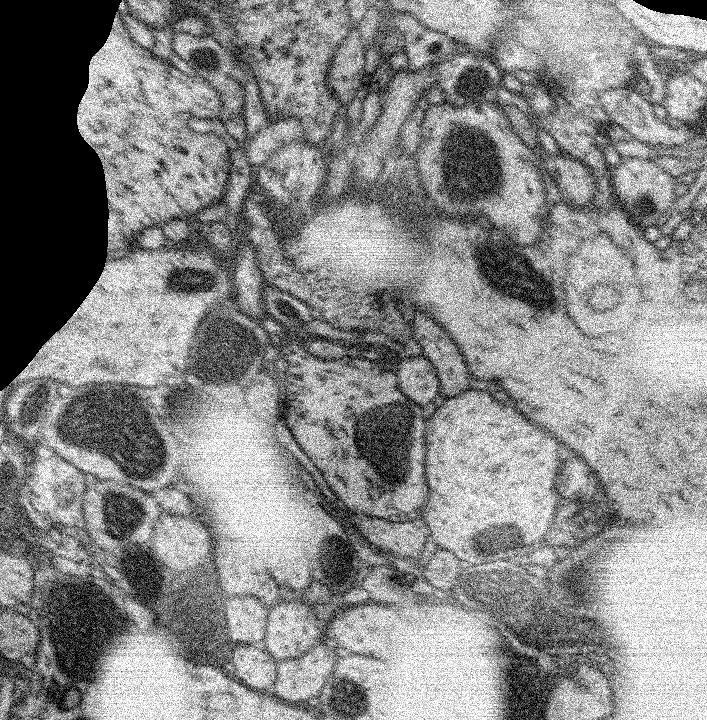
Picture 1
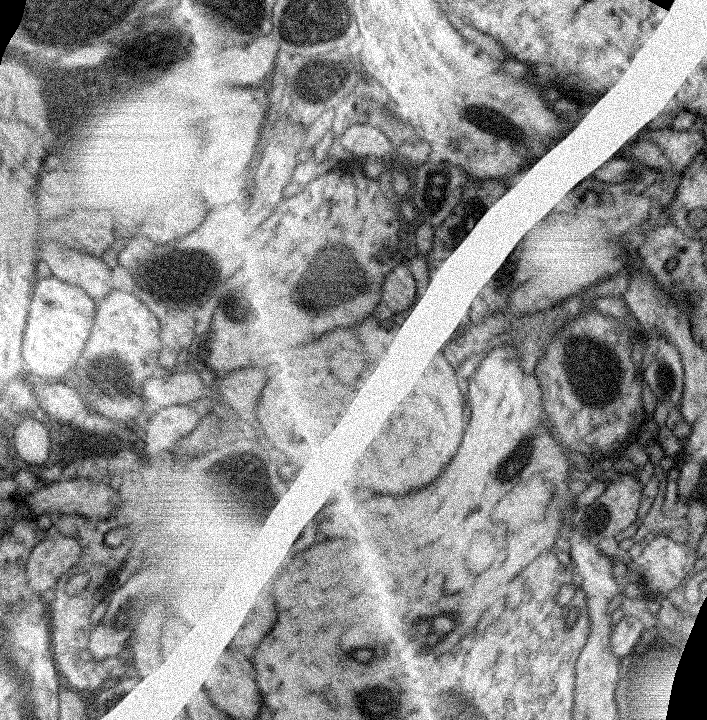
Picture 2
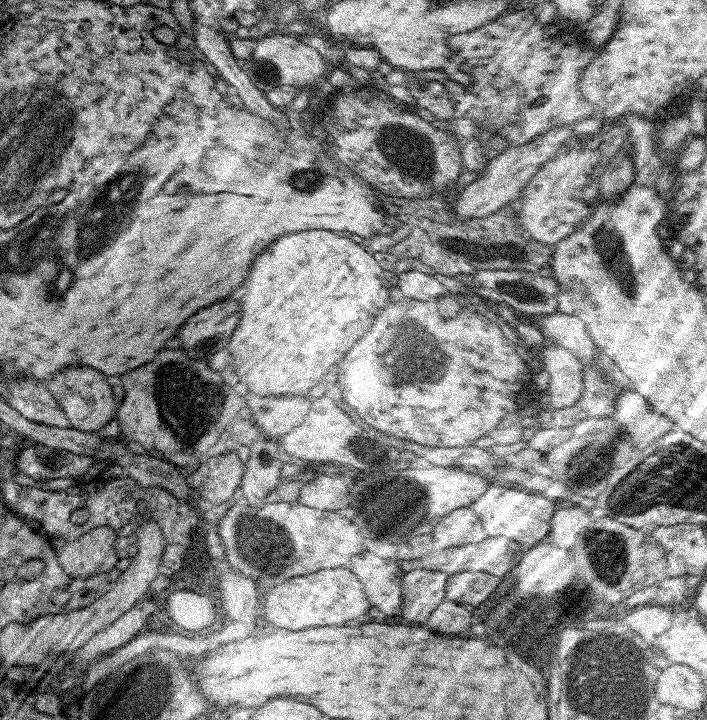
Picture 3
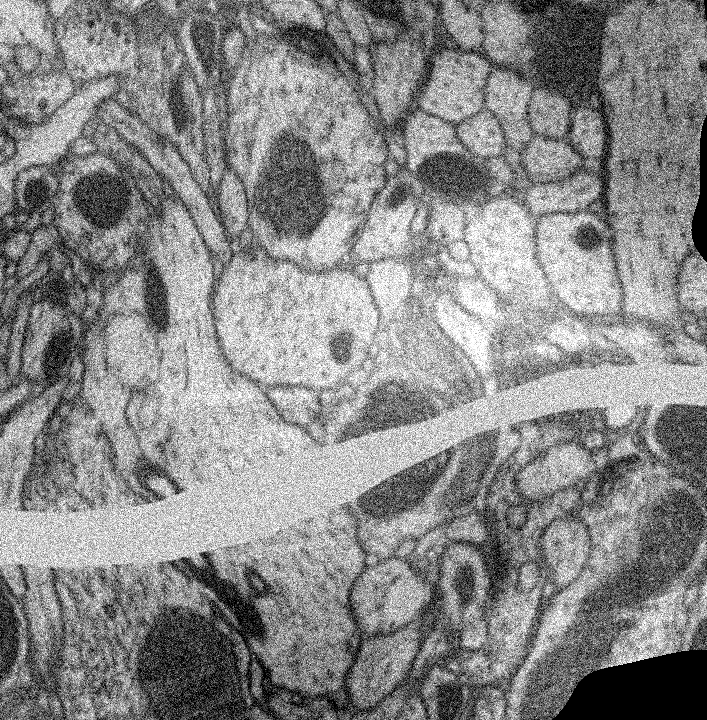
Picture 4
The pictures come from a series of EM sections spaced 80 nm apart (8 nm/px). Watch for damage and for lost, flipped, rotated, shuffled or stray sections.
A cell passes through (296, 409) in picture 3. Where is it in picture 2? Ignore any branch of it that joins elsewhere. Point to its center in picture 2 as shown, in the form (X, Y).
(240, 389)

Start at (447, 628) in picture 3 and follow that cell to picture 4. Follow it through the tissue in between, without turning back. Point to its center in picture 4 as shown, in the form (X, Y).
(586, 130)

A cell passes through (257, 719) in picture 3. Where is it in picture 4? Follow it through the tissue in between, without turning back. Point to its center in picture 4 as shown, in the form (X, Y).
(698, 289)

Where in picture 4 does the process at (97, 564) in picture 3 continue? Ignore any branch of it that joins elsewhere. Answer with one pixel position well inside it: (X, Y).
(563, 544)

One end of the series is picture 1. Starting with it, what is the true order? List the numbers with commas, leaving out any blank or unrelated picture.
1, 4, 2, 3

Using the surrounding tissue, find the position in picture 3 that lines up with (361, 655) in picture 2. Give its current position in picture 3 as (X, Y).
(68, 271)

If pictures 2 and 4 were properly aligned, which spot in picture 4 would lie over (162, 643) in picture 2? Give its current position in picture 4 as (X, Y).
(427, 636)

